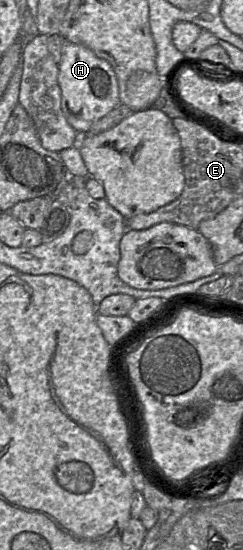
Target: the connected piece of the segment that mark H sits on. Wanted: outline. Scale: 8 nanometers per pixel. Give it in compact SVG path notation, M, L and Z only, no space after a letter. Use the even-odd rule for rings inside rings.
M66 41L58 64L61 109L68 123L78 133L87 133L91 126L120 104L116 74L110 63L96 56L89 48Z

